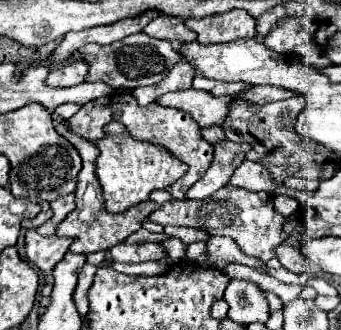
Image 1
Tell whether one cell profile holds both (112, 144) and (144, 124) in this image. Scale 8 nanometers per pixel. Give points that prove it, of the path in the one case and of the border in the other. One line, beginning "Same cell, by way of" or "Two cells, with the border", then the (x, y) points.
Two cells, with the border (95, 142), (107, 136), (107, 129), (111, 123), (120, 123), (123, 124), (125, 131), (132, 138), (165, 148), (172, 156), (175, 156), (183, 163)

